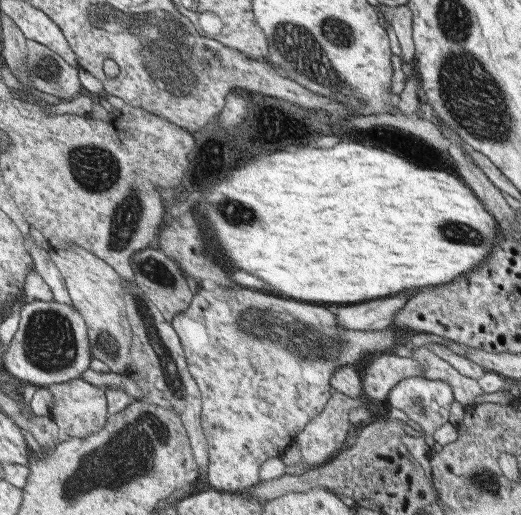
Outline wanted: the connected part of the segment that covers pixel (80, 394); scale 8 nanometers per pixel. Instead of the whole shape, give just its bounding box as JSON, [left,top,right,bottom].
[49,377,111,438]

